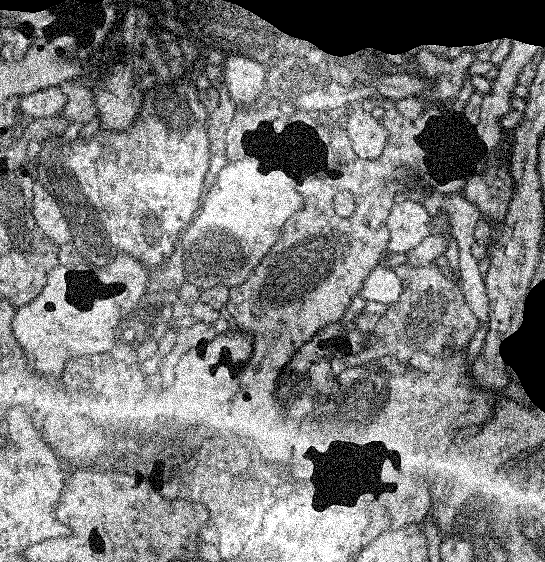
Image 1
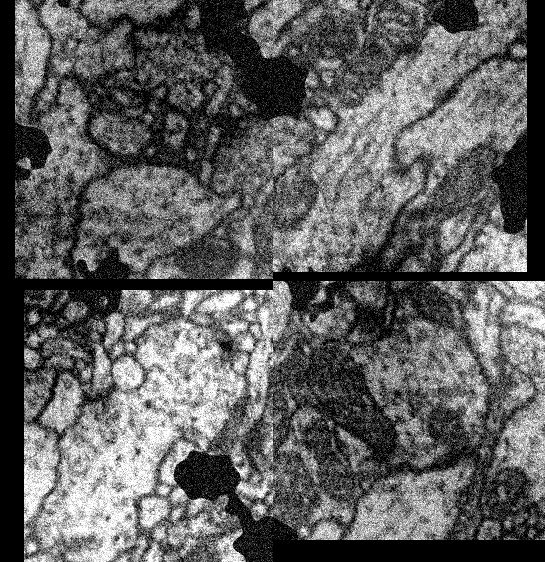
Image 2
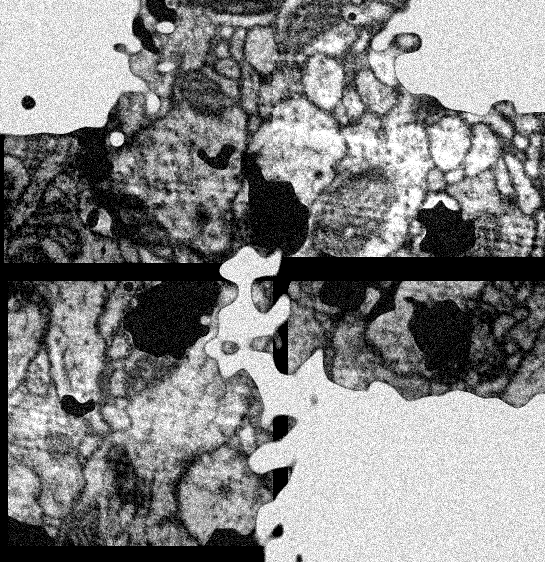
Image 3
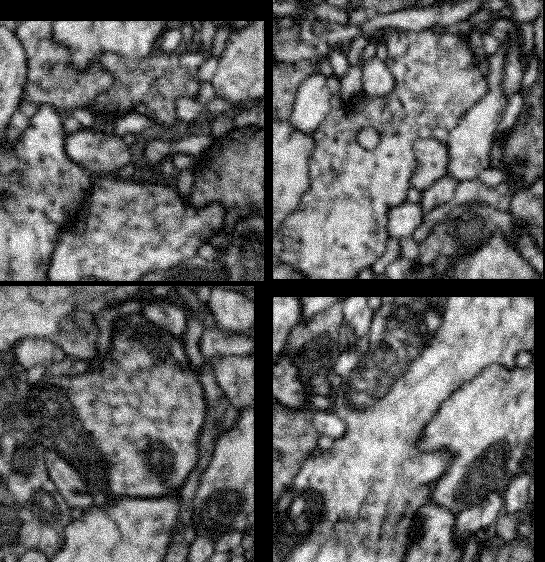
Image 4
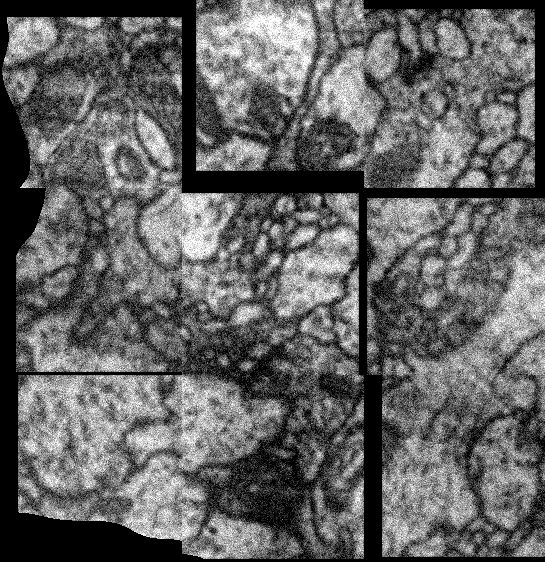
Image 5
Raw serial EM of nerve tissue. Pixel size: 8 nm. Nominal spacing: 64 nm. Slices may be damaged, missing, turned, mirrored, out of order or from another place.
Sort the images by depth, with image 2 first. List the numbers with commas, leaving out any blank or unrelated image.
2, 4, 5, 1, 3

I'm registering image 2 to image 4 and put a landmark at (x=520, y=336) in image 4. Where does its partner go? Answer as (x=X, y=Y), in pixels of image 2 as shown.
(x=513, y=29)

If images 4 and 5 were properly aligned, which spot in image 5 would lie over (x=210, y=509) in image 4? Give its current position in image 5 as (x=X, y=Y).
(x=310, y=148)

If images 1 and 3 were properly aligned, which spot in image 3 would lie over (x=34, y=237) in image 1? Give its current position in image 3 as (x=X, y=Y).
(x=88, y=242)

